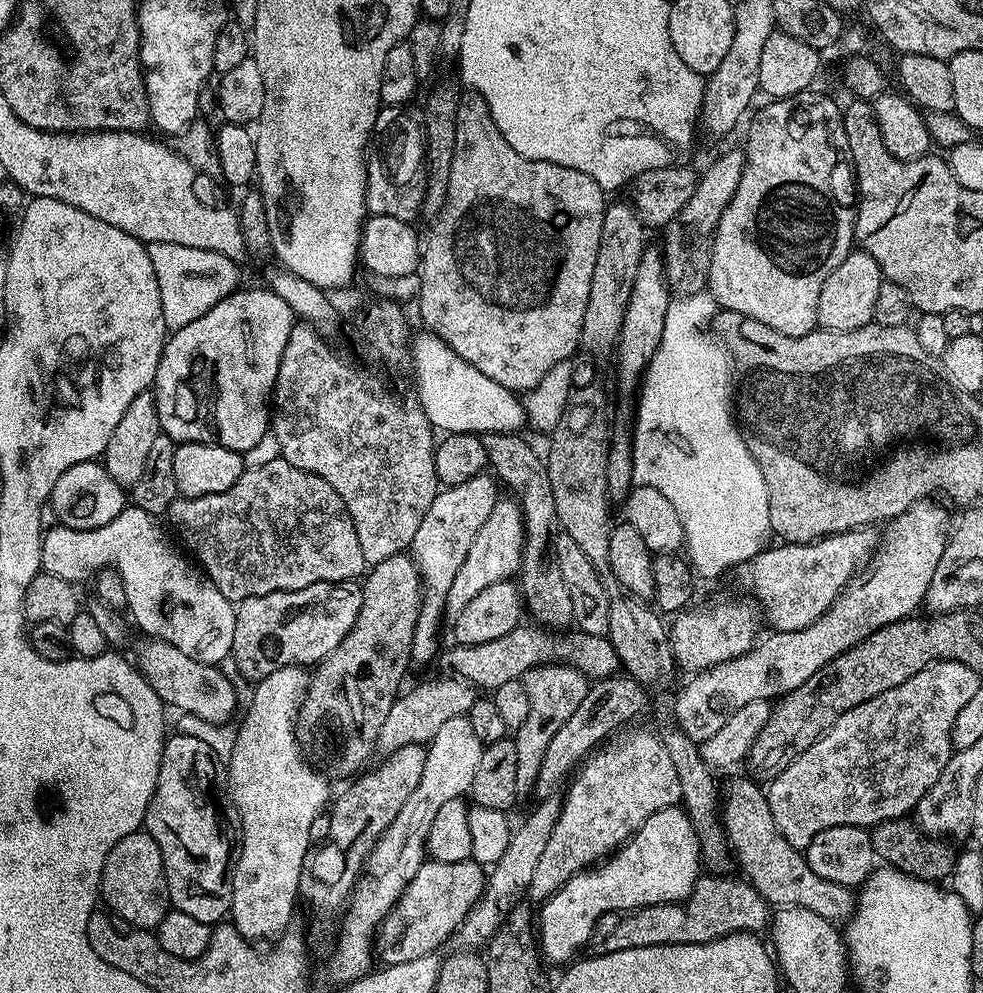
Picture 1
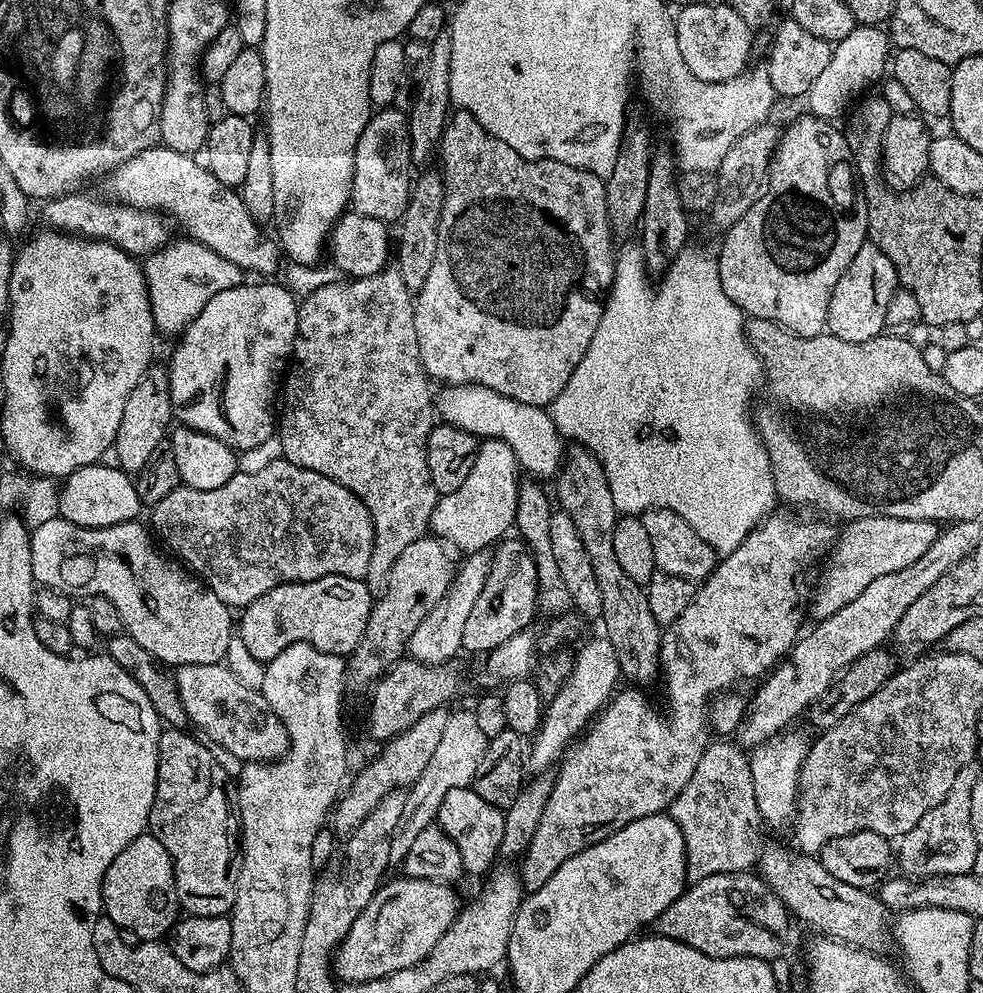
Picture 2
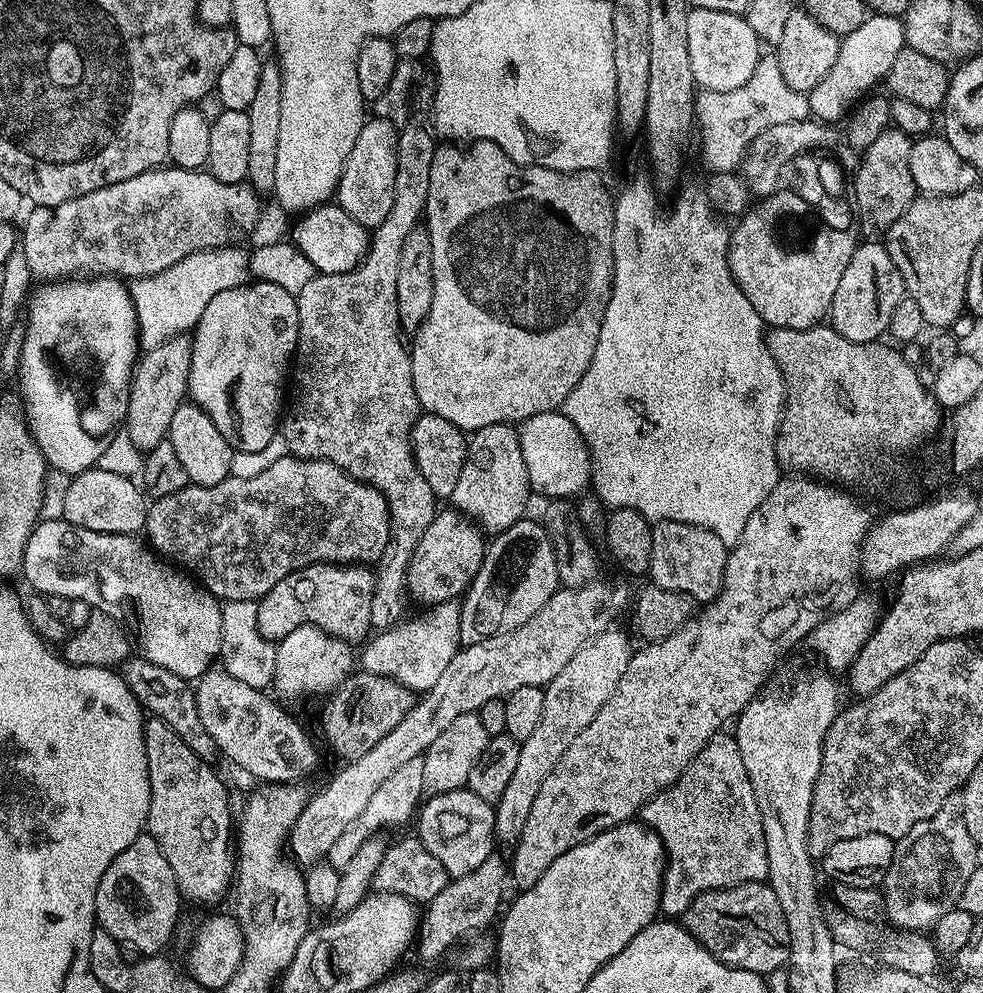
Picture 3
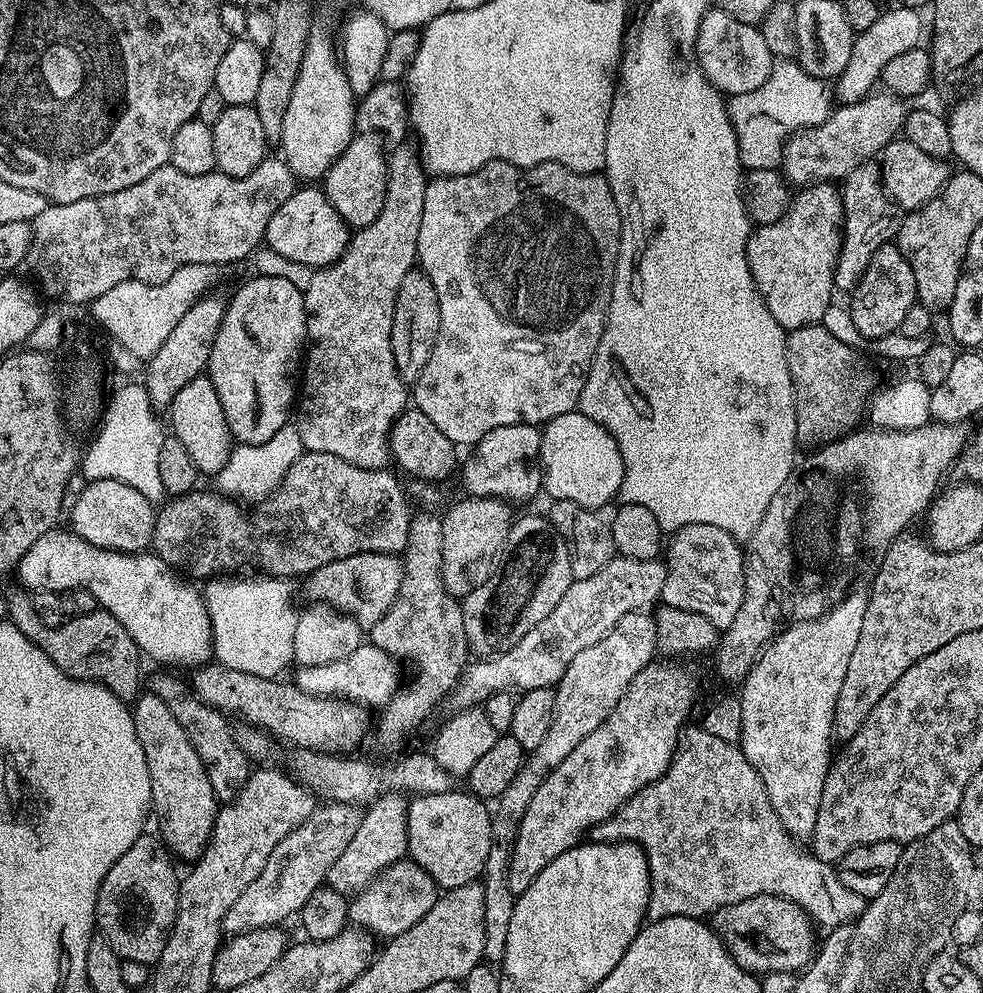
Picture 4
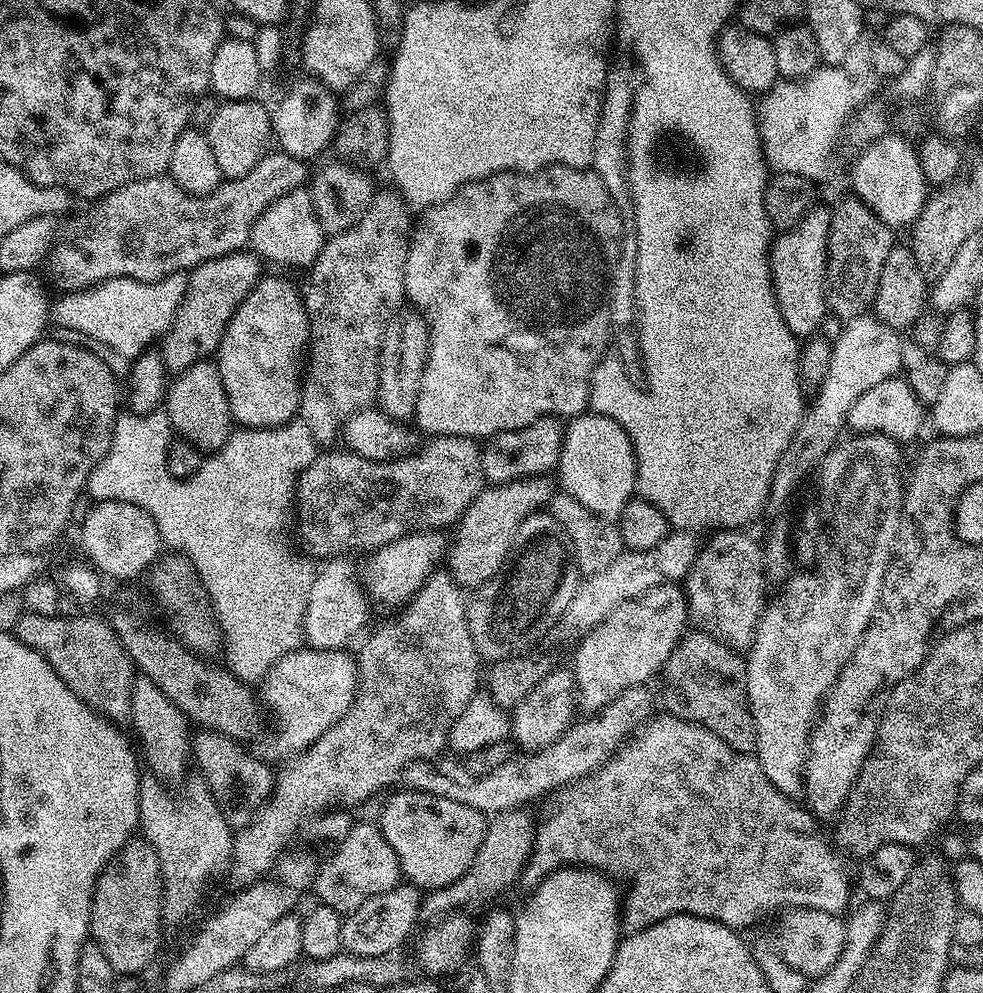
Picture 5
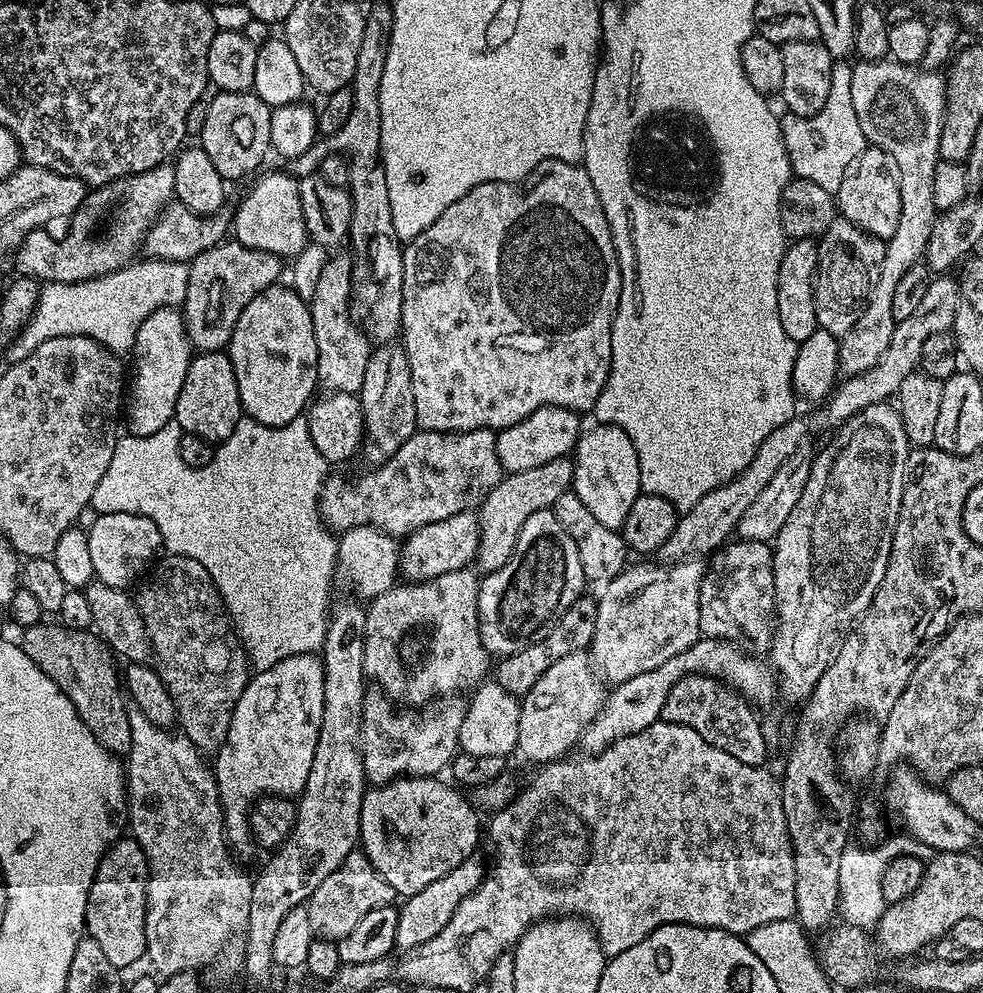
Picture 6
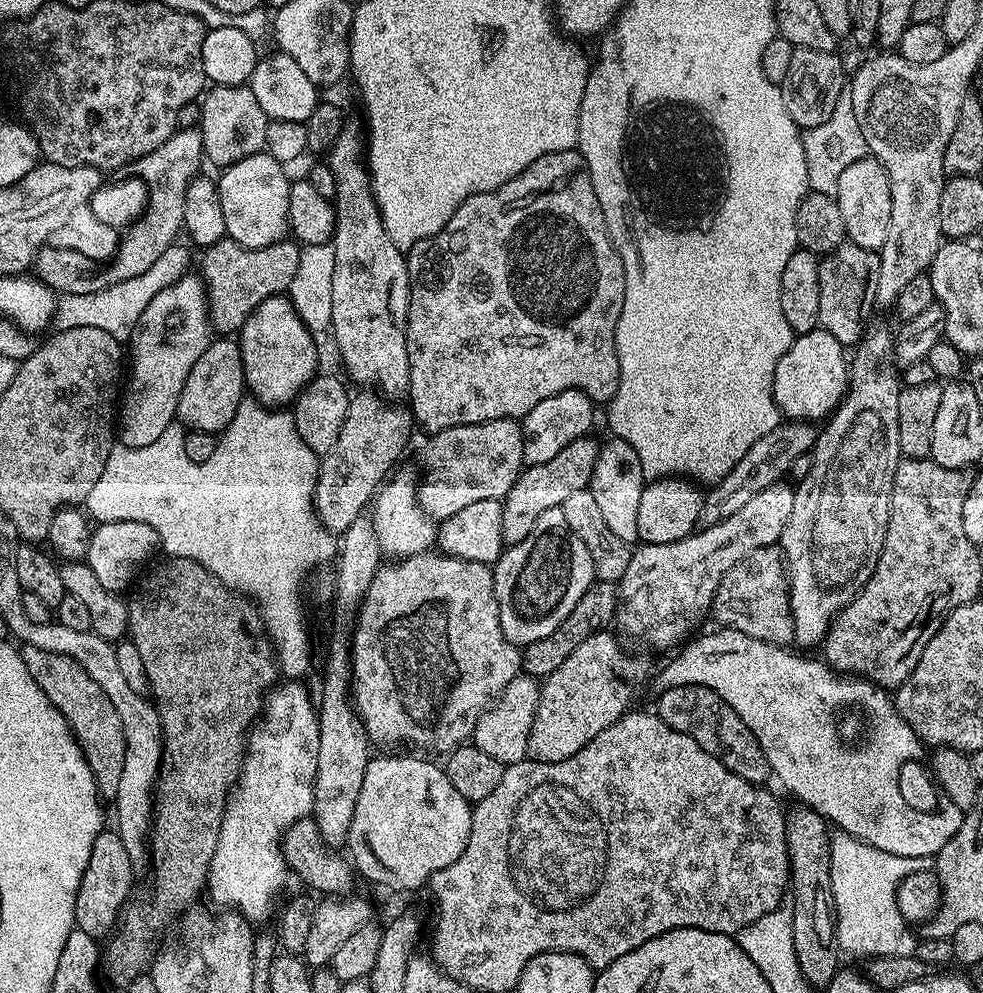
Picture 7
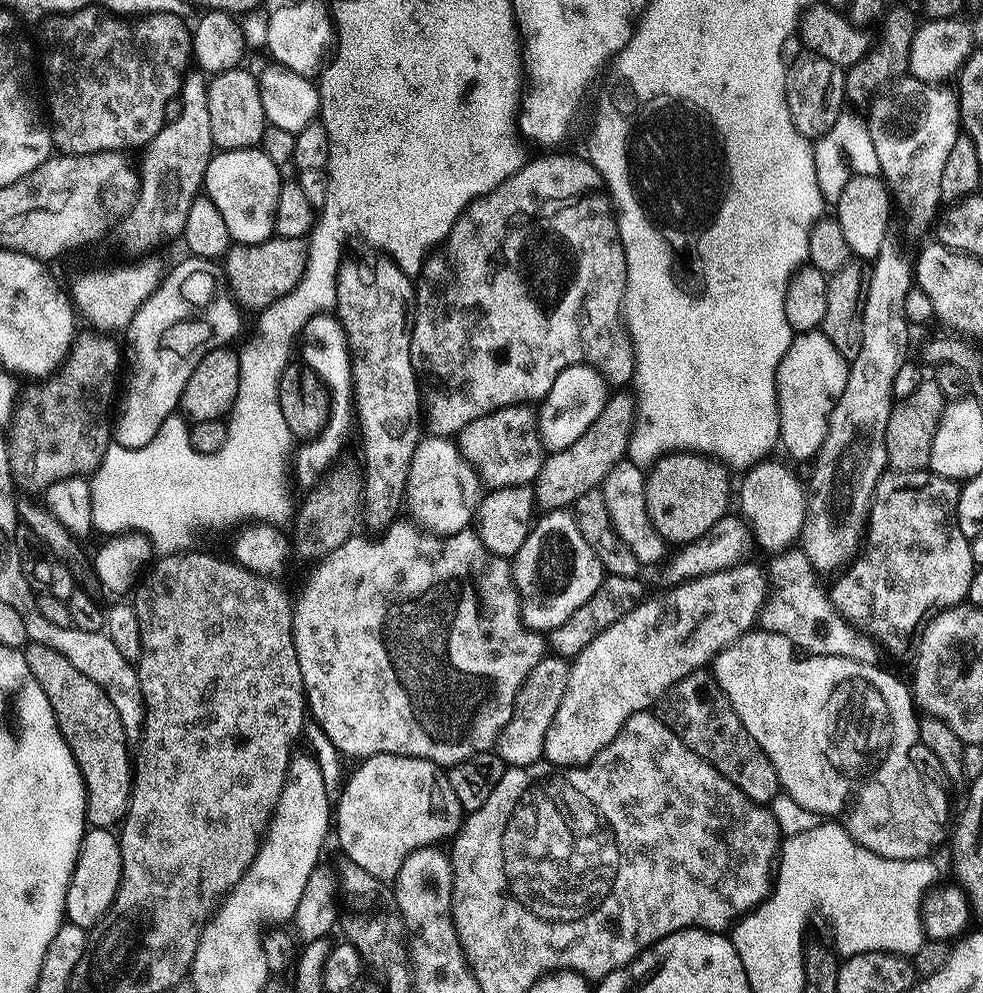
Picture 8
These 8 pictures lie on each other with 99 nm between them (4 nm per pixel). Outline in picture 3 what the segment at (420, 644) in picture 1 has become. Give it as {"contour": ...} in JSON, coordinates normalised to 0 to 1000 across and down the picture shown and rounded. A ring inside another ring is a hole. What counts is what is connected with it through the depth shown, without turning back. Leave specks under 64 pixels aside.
{"contour":[[[504,427],[479,436],[474,469],[470,469],[466,489],[462,489],[462,497],[458,501],[459,511],[484,524],[497,537],[504,538],[514,536],[528,524],[534,523],[537,495],[541,494],[529,437],[522,428]]]}

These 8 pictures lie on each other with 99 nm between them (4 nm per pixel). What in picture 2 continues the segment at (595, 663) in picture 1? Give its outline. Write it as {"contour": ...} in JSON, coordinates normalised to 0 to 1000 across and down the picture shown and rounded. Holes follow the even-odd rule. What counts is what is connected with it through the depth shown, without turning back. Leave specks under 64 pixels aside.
{"contour":[[[418,663],[408,664],[399,670],[396,677],[392,677],[386,685],[383,686],[377,694],[378,706],[374,709],[374,737],[386,747],[394,747],[400,741],[418,731],[421,727],[437,715],[455,710],[455,705],[460,705],[468,697],[468,677],[463,673],[463,668],[455,669],[430,669],[427,665]]]}

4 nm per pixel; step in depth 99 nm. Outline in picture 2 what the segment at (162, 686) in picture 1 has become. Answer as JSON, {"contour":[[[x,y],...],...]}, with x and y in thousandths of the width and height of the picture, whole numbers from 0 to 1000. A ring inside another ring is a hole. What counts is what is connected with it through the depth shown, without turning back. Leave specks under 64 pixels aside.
{"contour":[[[231,668],[184,669],[177,680],[192,726],[200,729],[225,758],[233,757],[243,767],[276,767],[293,758],[293,736],[283,719],[275,715],[263,695],[242,687]]]}

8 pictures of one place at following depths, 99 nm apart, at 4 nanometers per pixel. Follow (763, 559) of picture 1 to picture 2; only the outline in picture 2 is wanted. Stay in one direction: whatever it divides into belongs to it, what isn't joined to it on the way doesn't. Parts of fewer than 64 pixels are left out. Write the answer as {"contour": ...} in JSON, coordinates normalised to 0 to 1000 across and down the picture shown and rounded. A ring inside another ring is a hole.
{"contour":[[[886,520],[862,525],[854,533],[844,555],[841,557],[842,569],[834,580],[834,589],[830,592],[830,601],[826,604],[827,625],[833,626],[844,618],[852,618],[861,606],[869,606],[889,582],[897,582],[897,578],[909,578],[909,574],[918,574],[946,550],[950,550],[954,528],[951,524],[923,524],[922,522],[901,522],[900,520]]]}

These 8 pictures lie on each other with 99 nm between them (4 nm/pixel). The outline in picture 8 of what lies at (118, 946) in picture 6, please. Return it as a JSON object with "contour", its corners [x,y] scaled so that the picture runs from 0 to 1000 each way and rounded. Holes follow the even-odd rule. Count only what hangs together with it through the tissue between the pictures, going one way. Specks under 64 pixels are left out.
{"contour":[[[91,833],[81,849],[81,863],[73,877],[73,884],[65,920],[68,930],[78,931],[86,937],[93,937],[112,916],[116,904],[120,900],[120,892],[124,884],[124,856],[121,841],[114,834]]]}

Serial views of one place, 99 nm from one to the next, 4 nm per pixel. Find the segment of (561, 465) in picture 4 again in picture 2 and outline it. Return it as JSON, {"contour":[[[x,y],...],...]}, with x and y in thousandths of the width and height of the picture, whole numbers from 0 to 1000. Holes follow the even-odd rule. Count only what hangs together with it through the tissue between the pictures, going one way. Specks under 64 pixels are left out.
{"contour":[[[462,387],[452,389],[446,395],[446,419],[453,427],[461,427],[486,441],[499,441],[502,443],[513,443],[519,453],[523,453],[525,465],[534,476],[540,477],[546,484],[561,484],[569,476],[572,460],[576,455],[575,440],[564,429],[564,425],[558,421],[556,414],[547,409],[539,409],[535,405],[523,405],[521,401],[515,401],[503,393],[492,391],[488,387]]]}

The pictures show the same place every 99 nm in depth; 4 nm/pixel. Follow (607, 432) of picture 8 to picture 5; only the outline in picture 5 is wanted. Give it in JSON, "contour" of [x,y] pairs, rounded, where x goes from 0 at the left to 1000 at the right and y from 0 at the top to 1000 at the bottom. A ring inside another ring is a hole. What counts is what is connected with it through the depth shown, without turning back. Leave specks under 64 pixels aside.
{"contour":[[[554,477],[493,490],[486,502],[482,502],[480,509],[463,529],[464,541],[459,541],[458,553],[454,558],[455,575],[460,577],[461,584],[469,593],[487,594],[509,577],[510,572],[517,567],[521,543],[524,542],[529,527],[542,516],[556,513],[563,498],[563,480]]]}

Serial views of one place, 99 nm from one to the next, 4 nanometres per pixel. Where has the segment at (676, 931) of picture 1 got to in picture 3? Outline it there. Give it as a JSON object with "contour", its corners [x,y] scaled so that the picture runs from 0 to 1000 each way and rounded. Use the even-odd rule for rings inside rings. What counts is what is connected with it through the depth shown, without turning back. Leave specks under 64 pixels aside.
{"contour":[[[780,889],[752,890],[746,894],[731,894],[725,898],[716,898],[696,919],[694,930],[702,942],[707,944],[725,965],[742,971],[745,975],[780,981],[798,975],[805,968],[806,953],[800,920],[796,918],[791,900],[787,900],[787,896]]]}

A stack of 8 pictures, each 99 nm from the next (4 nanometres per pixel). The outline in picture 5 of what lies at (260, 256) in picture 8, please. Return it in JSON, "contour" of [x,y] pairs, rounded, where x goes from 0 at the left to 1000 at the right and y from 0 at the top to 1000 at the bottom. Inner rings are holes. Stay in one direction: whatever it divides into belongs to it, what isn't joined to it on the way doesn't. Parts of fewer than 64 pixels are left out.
{"contour":[[[245,252],[214,260],[214,264],[205,264],[190,275],[191,291],[187,293],[185,304],[175,322],[175,329],[165,342],[167,370],[172,376],[188,375],[193,369],[197,369],[197,365],[211,363],[219,355],[234,320],[238,320],[242,308],[246,308],[254,292],[267,281],[264,269],[267,263],[259,254]]]}

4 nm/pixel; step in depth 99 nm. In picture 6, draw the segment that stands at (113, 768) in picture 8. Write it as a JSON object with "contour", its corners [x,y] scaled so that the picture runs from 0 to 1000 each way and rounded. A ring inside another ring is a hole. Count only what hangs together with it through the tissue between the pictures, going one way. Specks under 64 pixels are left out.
{"contour":[[[42,626],[23,633],[18,648],[24,658],[57,688],[60,693],[75,707],[79,723],[87,727],[92,739],[109,757],[119,763],[129,762],[132,755],[131,710],[128,708],[128,697],[124,692],[120,673],[114,670],[115,658],[101,640],[83,632],[67,632],[60,626],[48,628]]]}

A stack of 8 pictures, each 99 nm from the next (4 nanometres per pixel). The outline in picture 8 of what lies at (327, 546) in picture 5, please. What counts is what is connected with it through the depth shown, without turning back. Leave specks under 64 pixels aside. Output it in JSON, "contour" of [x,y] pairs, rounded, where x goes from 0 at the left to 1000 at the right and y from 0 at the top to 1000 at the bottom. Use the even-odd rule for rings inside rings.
{"contour":[[[520,407],[517,411],[508,411],[505,415],[499,415],[496,419],[486,421],[478,425],[466,437],[466,450],[472,464],[480,470],[481,476],[493,487],[493,492],[502,491],[527,491],[537,489],[544,484],[549,470],[553,467],[555,452],[549,446],[549,434],[545,428],[546,416],[540,415],[540,410]]]}

